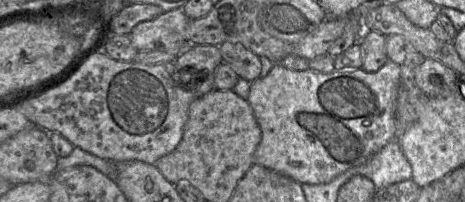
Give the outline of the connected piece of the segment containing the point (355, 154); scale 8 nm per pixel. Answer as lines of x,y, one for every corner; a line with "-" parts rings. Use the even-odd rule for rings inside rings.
390,60
374,73
361,68
333,73
311,69
294,71
274,64
265,77
251,82
247,98
262,132
262,139
254,152
254,164
300,184
328,183
346,170
364,164
397,138
395,110
400,73
400,66

